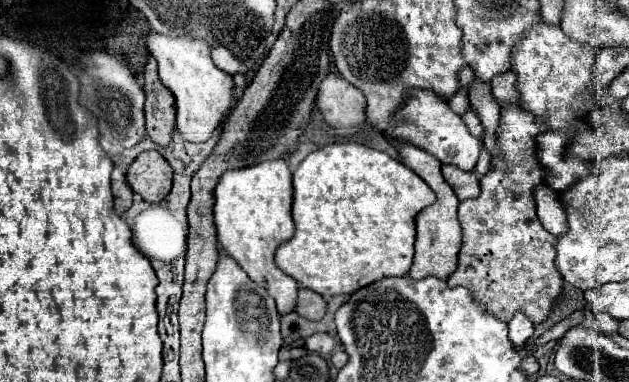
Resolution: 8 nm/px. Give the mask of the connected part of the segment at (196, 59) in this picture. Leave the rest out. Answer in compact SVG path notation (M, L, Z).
M150 30L146 46L158 62L162 84L176 98L176 126L182 138L188 142L206 142L212 138L222 116L232 106L232 76L214 66L210 58L210 46L204 40L192 36L166 36Z

